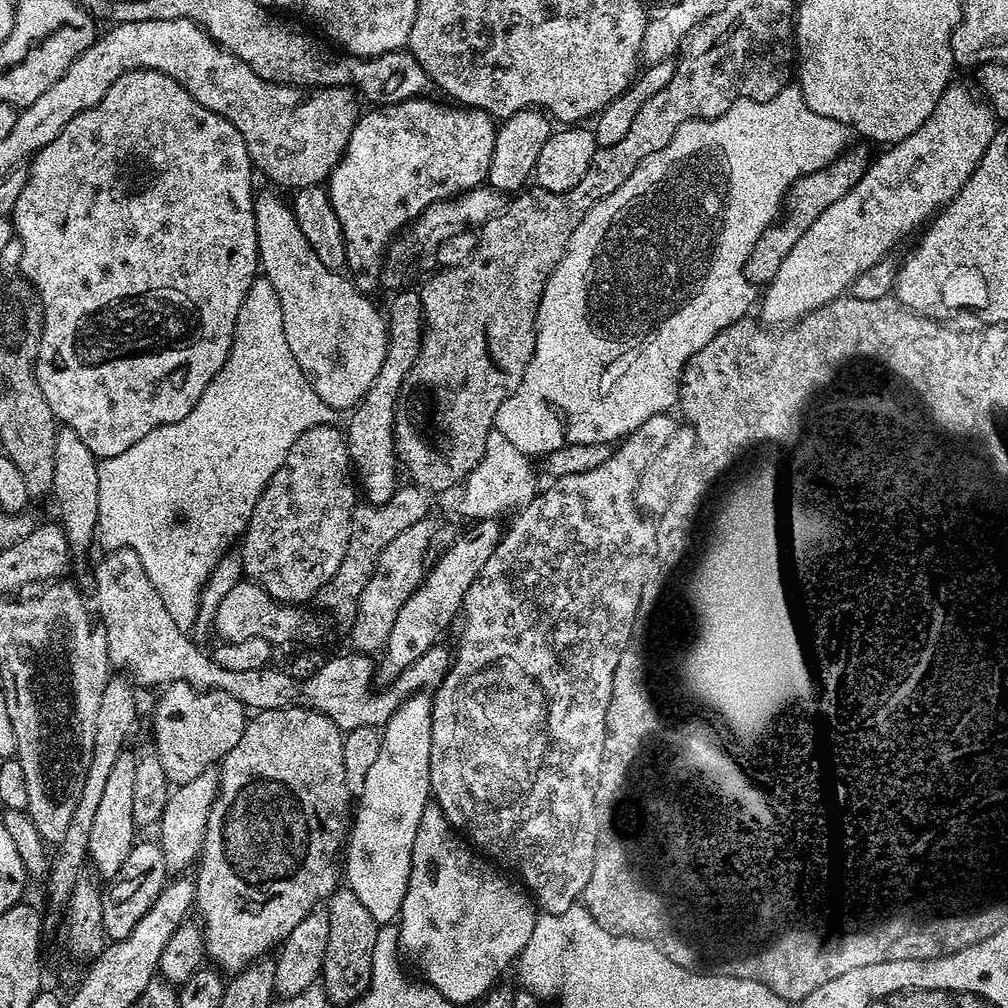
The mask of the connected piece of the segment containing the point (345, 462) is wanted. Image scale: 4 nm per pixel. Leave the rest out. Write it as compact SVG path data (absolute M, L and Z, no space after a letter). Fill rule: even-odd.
M319 424L306 430L306 434L290 446L286 462L282 462L274 478L270 478L264 487L238 548L238 554L244 559L244 576L262 586L266 594L281 604L300 606L305 603L303 600L311 601L322 586L334 578L338 566L342 566L342 558L346 558L346 546L352 533L352 515L358 503L358 484L348 453L348 437L338 429L336 424Z

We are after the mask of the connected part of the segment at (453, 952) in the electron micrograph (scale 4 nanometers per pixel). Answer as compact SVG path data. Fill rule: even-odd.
M429 803L418 826L418 838L414 838L410 882L398 917L400 940L405 950L428 975L425 976L427 983L438 989L453 1006L475 1005L483 1000L490 989L496 987L501 979L499 976L515 965L516 957L530 942L538 915L533 897L515 879L507 880L502 873L495 872L487 864L487 859L475 864L472 861L473 849L467 843L464 845L459 838L440 805Z

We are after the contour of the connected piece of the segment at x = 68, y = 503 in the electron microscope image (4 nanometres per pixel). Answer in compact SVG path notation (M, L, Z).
M61 427L56 434L56 449L54 450L54 482L52 483L52 492L56 496L56 504L60 507L59 523L64 529L66 538L68 539L68 548L72 551L73 557L80 558L84 556L92 548L92 540L97 539L98 533L98 457L94 455L86 446L86 442L82 442L82 438L78 438L78 434L74 434L72 428Z

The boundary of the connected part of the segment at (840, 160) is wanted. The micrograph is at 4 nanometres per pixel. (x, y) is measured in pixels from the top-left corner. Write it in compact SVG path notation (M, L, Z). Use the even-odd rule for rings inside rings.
M845 151L836 157L828 167L818 172L812 172L809 176L799 176L786 193L786 207L777 223L766 229L762 238L754 246L754 250L749 254L748 261L744 264L744 275L753 286L767 286L772 279L778 274L778 268L782 266L782 260L786 254L802 238L802 234L838 198L845 196L848 191L862 178L862 174L868 168L870 163L869 157L864 157L860 152Z

